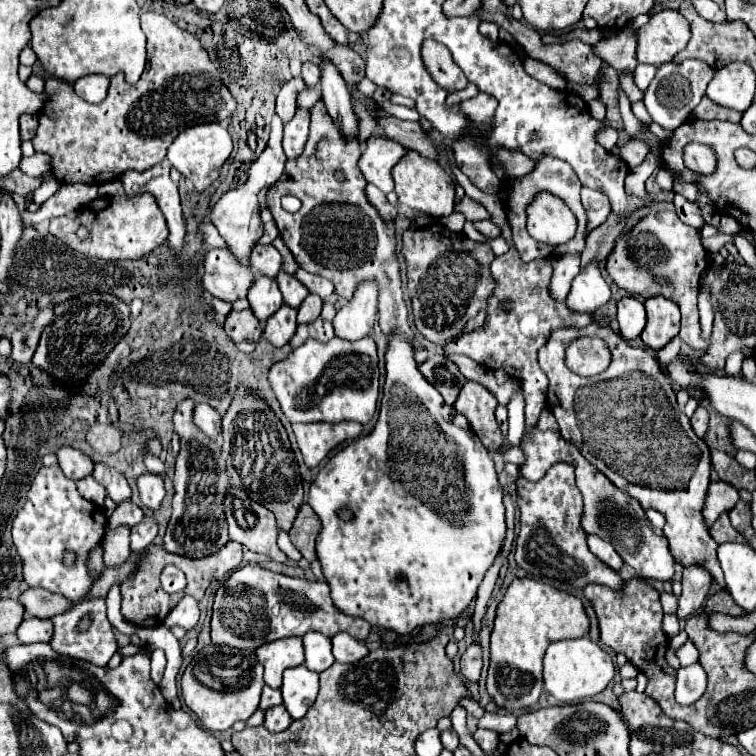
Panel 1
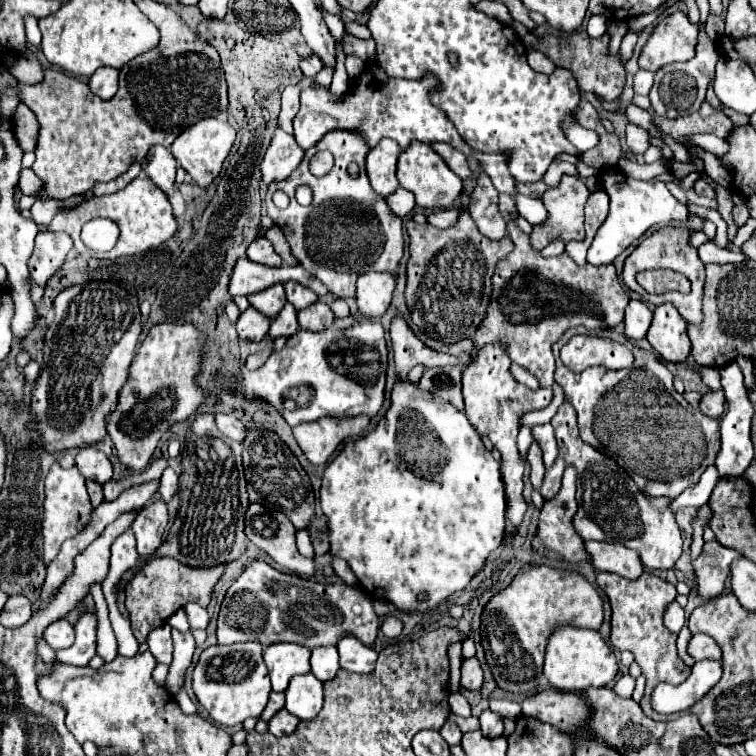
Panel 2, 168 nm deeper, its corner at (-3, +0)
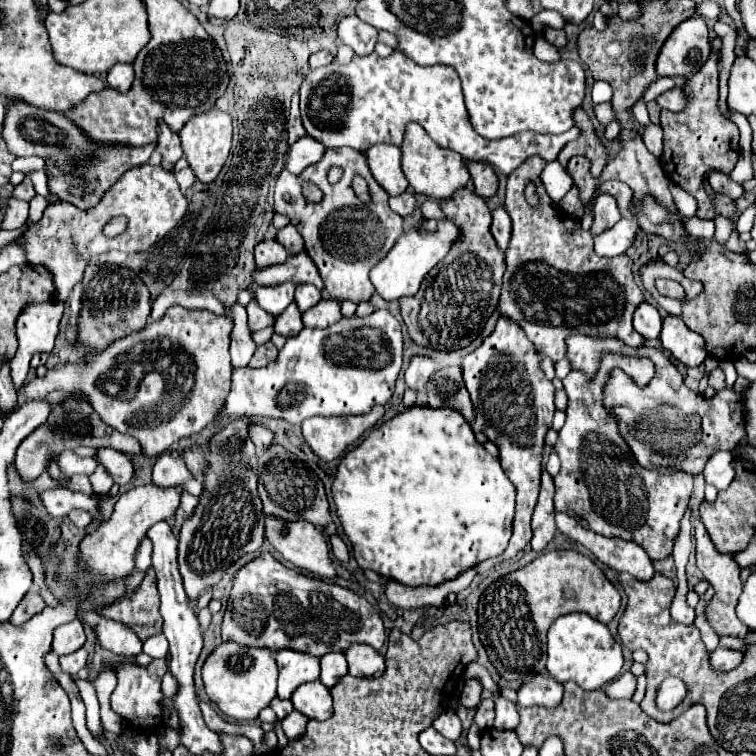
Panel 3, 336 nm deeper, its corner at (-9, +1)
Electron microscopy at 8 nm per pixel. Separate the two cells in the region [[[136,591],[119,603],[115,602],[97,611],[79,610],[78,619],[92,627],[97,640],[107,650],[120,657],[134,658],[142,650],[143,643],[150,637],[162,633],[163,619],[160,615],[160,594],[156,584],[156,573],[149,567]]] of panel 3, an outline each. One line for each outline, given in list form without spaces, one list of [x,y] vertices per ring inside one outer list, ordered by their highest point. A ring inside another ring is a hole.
[[[149,567],[144,577],[130,597],[100,610],[102,617],[128,626],[141,642],[145,642],[150,636],[161,634],[163,626],[154,568]]]
[[[79,610],[78,619],[92,627],[97,640],[107,650],[111,650],[120,657],[134,658],[142,650],[143,643],[135,633],[122,622],[115,621],[97,611]]]

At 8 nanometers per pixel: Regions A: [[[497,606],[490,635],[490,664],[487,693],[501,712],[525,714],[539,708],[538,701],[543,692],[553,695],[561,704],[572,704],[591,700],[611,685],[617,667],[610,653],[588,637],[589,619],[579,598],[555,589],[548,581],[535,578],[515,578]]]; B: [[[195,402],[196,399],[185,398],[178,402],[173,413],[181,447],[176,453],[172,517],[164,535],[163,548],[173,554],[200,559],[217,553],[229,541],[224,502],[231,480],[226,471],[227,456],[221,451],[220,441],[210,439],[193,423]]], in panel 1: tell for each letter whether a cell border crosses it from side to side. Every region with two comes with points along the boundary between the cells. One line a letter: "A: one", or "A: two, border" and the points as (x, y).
A: two, border (587, 635), (557, 640), (545, 649), (542, 660), (544, 691)
B: one

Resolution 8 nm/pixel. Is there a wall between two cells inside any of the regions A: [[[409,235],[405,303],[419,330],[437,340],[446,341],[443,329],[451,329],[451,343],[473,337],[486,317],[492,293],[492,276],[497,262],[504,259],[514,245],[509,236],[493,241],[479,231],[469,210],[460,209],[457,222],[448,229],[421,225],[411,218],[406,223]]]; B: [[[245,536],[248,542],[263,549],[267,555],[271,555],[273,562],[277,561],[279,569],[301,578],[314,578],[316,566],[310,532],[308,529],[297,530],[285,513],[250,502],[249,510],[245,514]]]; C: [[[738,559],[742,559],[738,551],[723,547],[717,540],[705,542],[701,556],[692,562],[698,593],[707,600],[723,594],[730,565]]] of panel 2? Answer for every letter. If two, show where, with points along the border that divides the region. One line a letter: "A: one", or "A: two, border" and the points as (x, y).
A: one
B: two, border (298, 530), (295, 534), (296, 547), (305, 556), (313, 557)
C: one

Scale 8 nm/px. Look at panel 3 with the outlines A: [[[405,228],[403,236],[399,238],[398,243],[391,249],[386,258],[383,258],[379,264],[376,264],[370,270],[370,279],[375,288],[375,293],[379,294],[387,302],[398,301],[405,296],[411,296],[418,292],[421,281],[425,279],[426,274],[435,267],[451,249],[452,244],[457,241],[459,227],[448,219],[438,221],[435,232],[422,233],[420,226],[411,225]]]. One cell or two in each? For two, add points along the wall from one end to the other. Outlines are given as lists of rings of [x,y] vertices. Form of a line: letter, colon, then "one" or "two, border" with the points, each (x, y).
A: one

